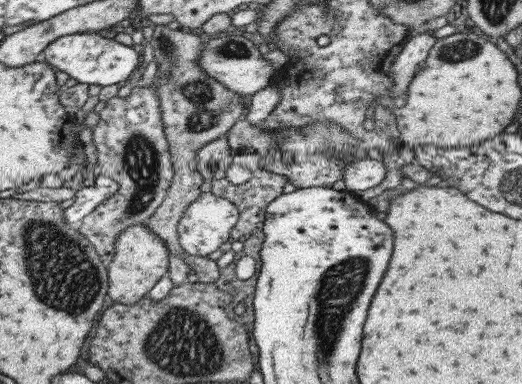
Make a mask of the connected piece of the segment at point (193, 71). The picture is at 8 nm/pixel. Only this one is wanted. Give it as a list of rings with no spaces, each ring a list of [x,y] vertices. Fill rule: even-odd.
[[[158,24],[152,41],[149,41],[153,61],[158,68],[151,88],[156,91],[156,97],[160,101],[158,111],[169,145],[173,176],[161,205],[148,216],[145,223],[148,231],[163,241],[169,255],[182,255],[184,262],[196,274],[198,282],[214,284],[220,276],[216,262],[207,256],[187,254],[178,243],[177,225],[186,206],[200,194],[202,177],[195,169],[196,152],[209,141],[225,136],[232,125],[246,115],[248,103],[245,102],[245,96],[228,90],[201,71],[196,61],[200,57],[201,43],[204,40],[198,33],[185,29],[168,31],[168,26]]]

